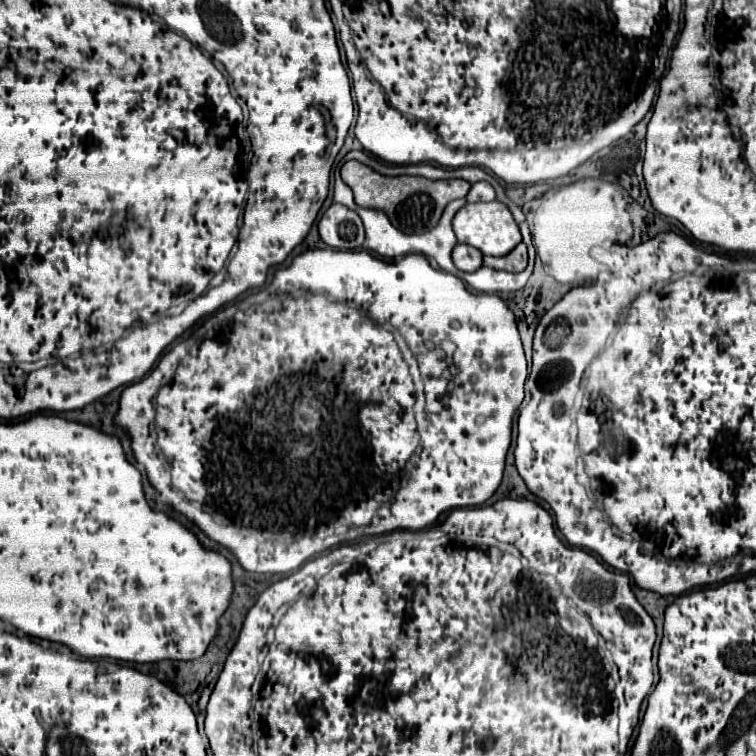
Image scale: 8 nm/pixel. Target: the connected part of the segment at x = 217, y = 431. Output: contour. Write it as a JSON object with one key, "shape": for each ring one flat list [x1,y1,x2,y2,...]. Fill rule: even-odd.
{"shape":[[331,248,309,250,301,256,297,256,287,268,283,268,275,274,273,282,263,290,263,294,265,294,263,298,267,298,267,300,263,300,261,304,257,304,259,294,261,292,237,302,235,306,219,310,217,314,213,314,205,322,205,326,199,326,199,330,187,338,187,354,183,354,183,358,179,358,179,370,175,370,177,368,177,352,171,350,165,358,159,360,157,368,153,372,149,372,149,376,129,384,121,394,117,424,123,426,131,434,131,438,133,438,131,446,133,446,135,458,139,464,143,464,147,468,149,482,155,490,153,498,157,502,171,504,177,512,183,512,191,522,195,522,209,538,213,538,221,546,233,550,233,554,237,556,237,560,241,562,241,566,245,570,259,572,259,574,279,574,279,572,287,574,291,570,301,568,309,558,313,558,333,546,353,542,353,540,357,540,361,536,369,536,369,534,373,536,373,534,383,534,383,532,393,532,393,530,421,530,421,528,435,524,443,512,449,512,453,508,479,506,493,496,493,492,497,490,501,476,503,476,505,456,511,446,513,416,525,398,523,386,525,386,525,378,527,378,527,360,525,360,521,338,517,332,515,316,499,296,467,292,459,278,433,268,429,258,423,254,409,254,409,256,401,258,399,262,383,262,383,260,373,258,365,250,335,252],[301,288,307,288,311,294,291,294],[321,294,327,294,335,300,349,300,353,306,347,306,347,302,329,300,327,296,321,296],[355,306,363,308,365,316,371,318,373,322,367,322,367,318,363,318,363,314,359,314,359,310,355,310],[375,324,388,324,393,330,401,332,401,336,405,338,409,348,415,350,417,360,421,364,421,376,423,376,425,398,427,398,427,418,431,420,433,438,423,440,421,448,425,448,425,450,419,454,419,462,415,464,415,468,411,468,407,474,403,474,403,468,407,464,407,458,415,452,417,442,419,442,417,430,415,430,417,424,415,424,415,418,411,412,411,408,415,404,413,382,411,382,407,364,401,360,401,354,393,342,391,332,387,332],[441,340,451,340,457,346,457,350,453,352,453,366,447,366,445,362,437,360,437,342,441,342],[295,444,307,444,307,446,303,446,301,452,293,452],[365,458,373,460,375,468,365,468]]}

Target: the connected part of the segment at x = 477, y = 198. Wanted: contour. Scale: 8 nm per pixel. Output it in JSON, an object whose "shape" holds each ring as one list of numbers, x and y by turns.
{"shape":[[475,182,467,194,467,202,491,202,495,200,495,190,489,182]]}

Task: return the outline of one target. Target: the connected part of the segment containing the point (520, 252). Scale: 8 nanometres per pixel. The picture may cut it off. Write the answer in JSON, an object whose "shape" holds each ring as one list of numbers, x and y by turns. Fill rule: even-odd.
{"shape":[[521,242,505,256,499,256,499,258,483,256,483,266,493,270,505,270,505,272,521,272,527,266,527,248]]}

